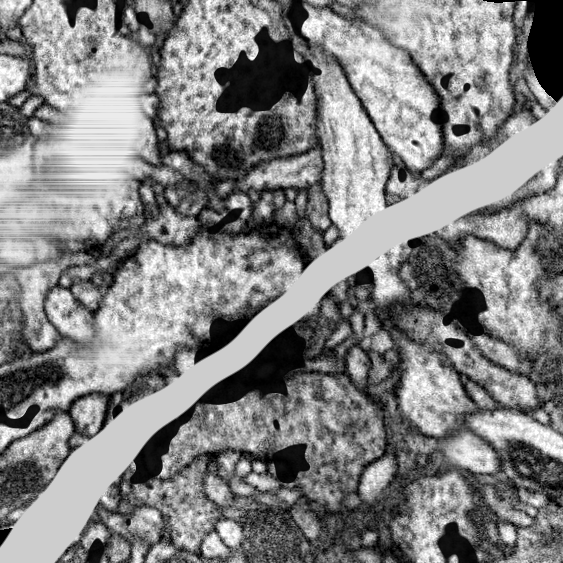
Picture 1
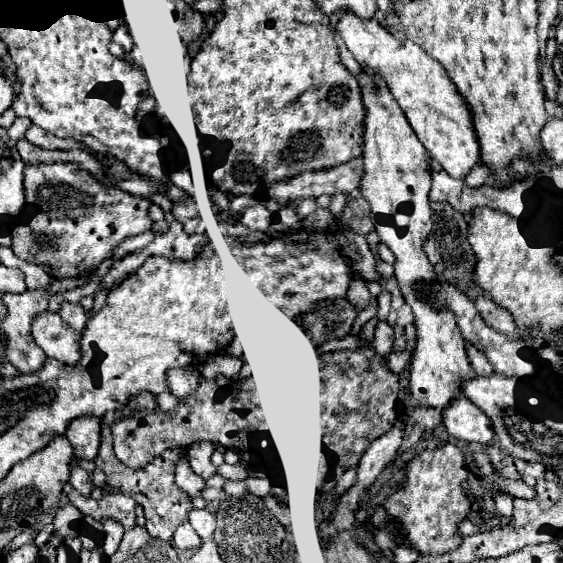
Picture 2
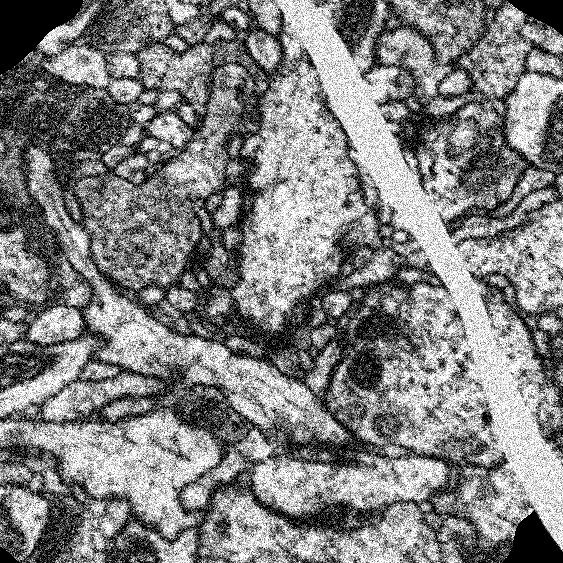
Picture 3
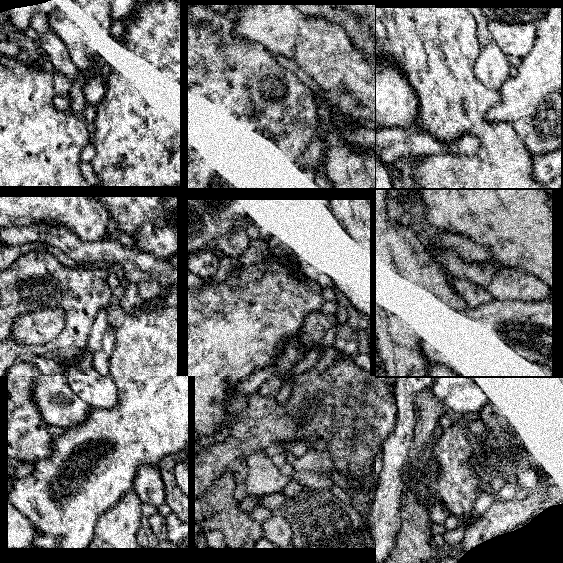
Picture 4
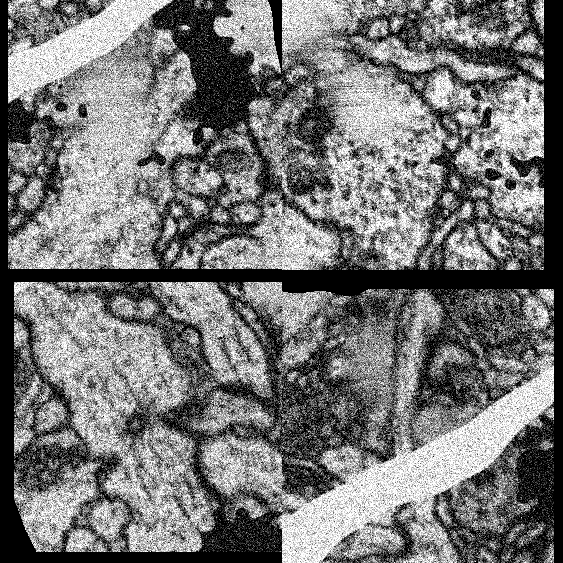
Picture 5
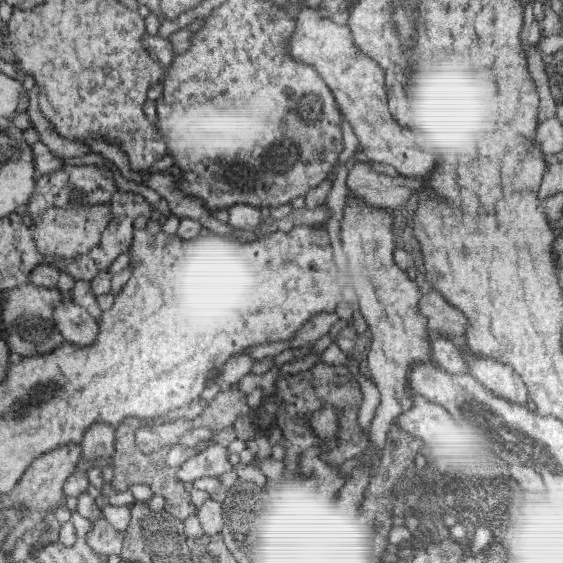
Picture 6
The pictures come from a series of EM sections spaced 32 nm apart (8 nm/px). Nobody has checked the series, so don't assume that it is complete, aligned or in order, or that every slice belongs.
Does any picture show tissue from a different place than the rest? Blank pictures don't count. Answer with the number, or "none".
none

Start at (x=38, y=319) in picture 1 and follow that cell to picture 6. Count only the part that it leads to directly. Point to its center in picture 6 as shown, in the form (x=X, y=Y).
(x=26, y=312)

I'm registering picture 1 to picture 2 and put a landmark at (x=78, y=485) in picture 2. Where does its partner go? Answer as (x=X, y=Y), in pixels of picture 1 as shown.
(x=106, y=500)

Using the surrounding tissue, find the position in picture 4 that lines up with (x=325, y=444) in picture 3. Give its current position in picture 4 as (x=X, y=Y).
(x=337, y=101)

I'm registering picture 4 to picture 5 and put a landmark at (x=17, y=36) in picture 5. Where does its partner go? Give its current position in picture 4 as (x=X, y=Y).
(x=247, y=503)

